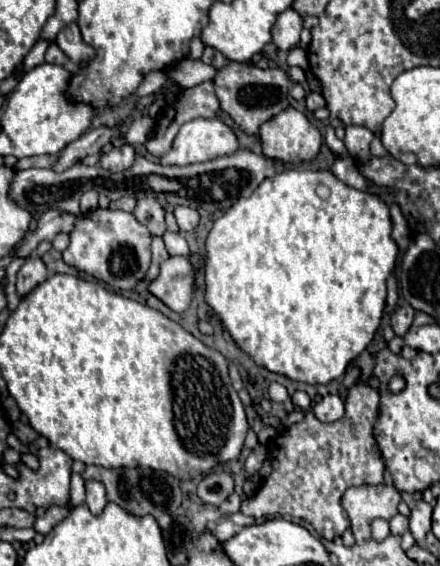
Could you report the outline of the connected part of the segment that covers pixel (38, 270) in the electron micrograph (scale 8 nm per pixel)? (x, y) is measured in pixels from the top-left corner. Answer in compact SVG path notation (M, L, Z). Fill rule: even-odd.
M27 257L17 273L17 295L27 295L27 291L33 291L39 283L43 283L43 279L47 279L45 263L41 259Z

